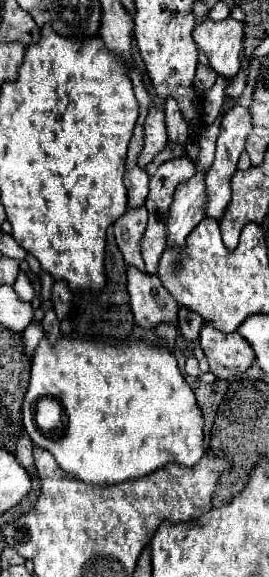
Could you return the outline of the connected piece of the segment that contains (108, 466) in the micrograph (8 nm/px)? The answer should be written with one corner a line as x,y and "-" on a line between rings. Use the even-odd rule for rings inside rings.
43,335
33,351
29,389
23,401
23,423
33,445
51,451
59,467
63,467
69,475
85,483
121,483
149,475
169,461
191,467
201,459
205,453
203,415
193,389
187,385
177,367
177,357
171,349
151,345
141,339
121,347
105,343
99,347
83,339
59,339
55,345
51,345
45,337
47,335
-
39,397
53,397
61,403
63,415
67,417
61,435
47,435
39,431
35,423
35,401

